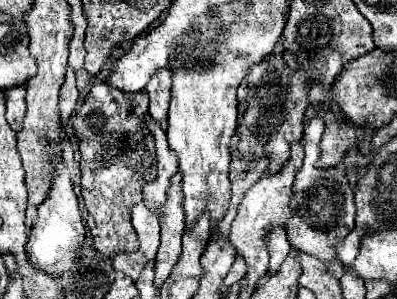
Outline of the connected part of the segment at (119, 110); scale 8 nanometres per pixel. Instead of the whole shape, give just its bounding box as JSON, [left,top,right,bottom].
[74,84,156,254]

